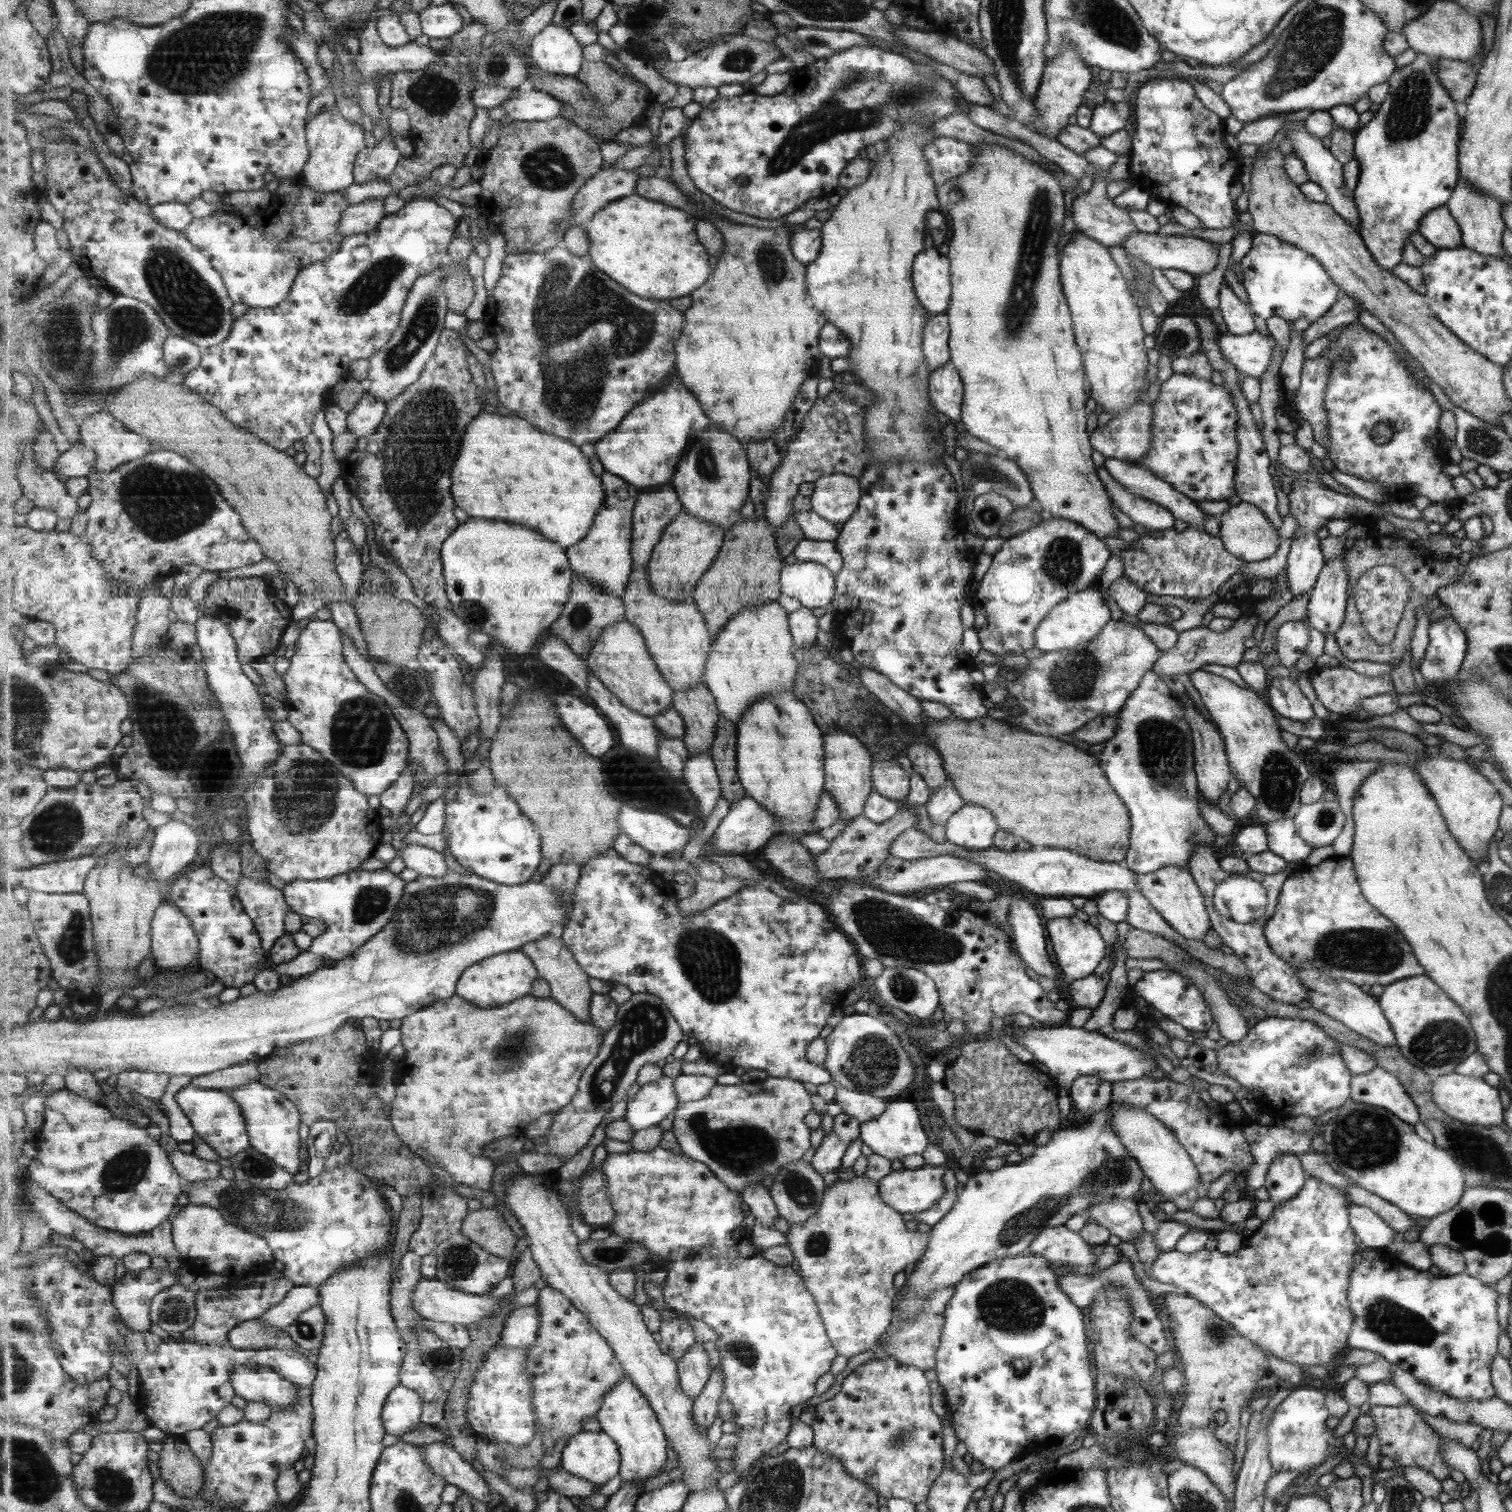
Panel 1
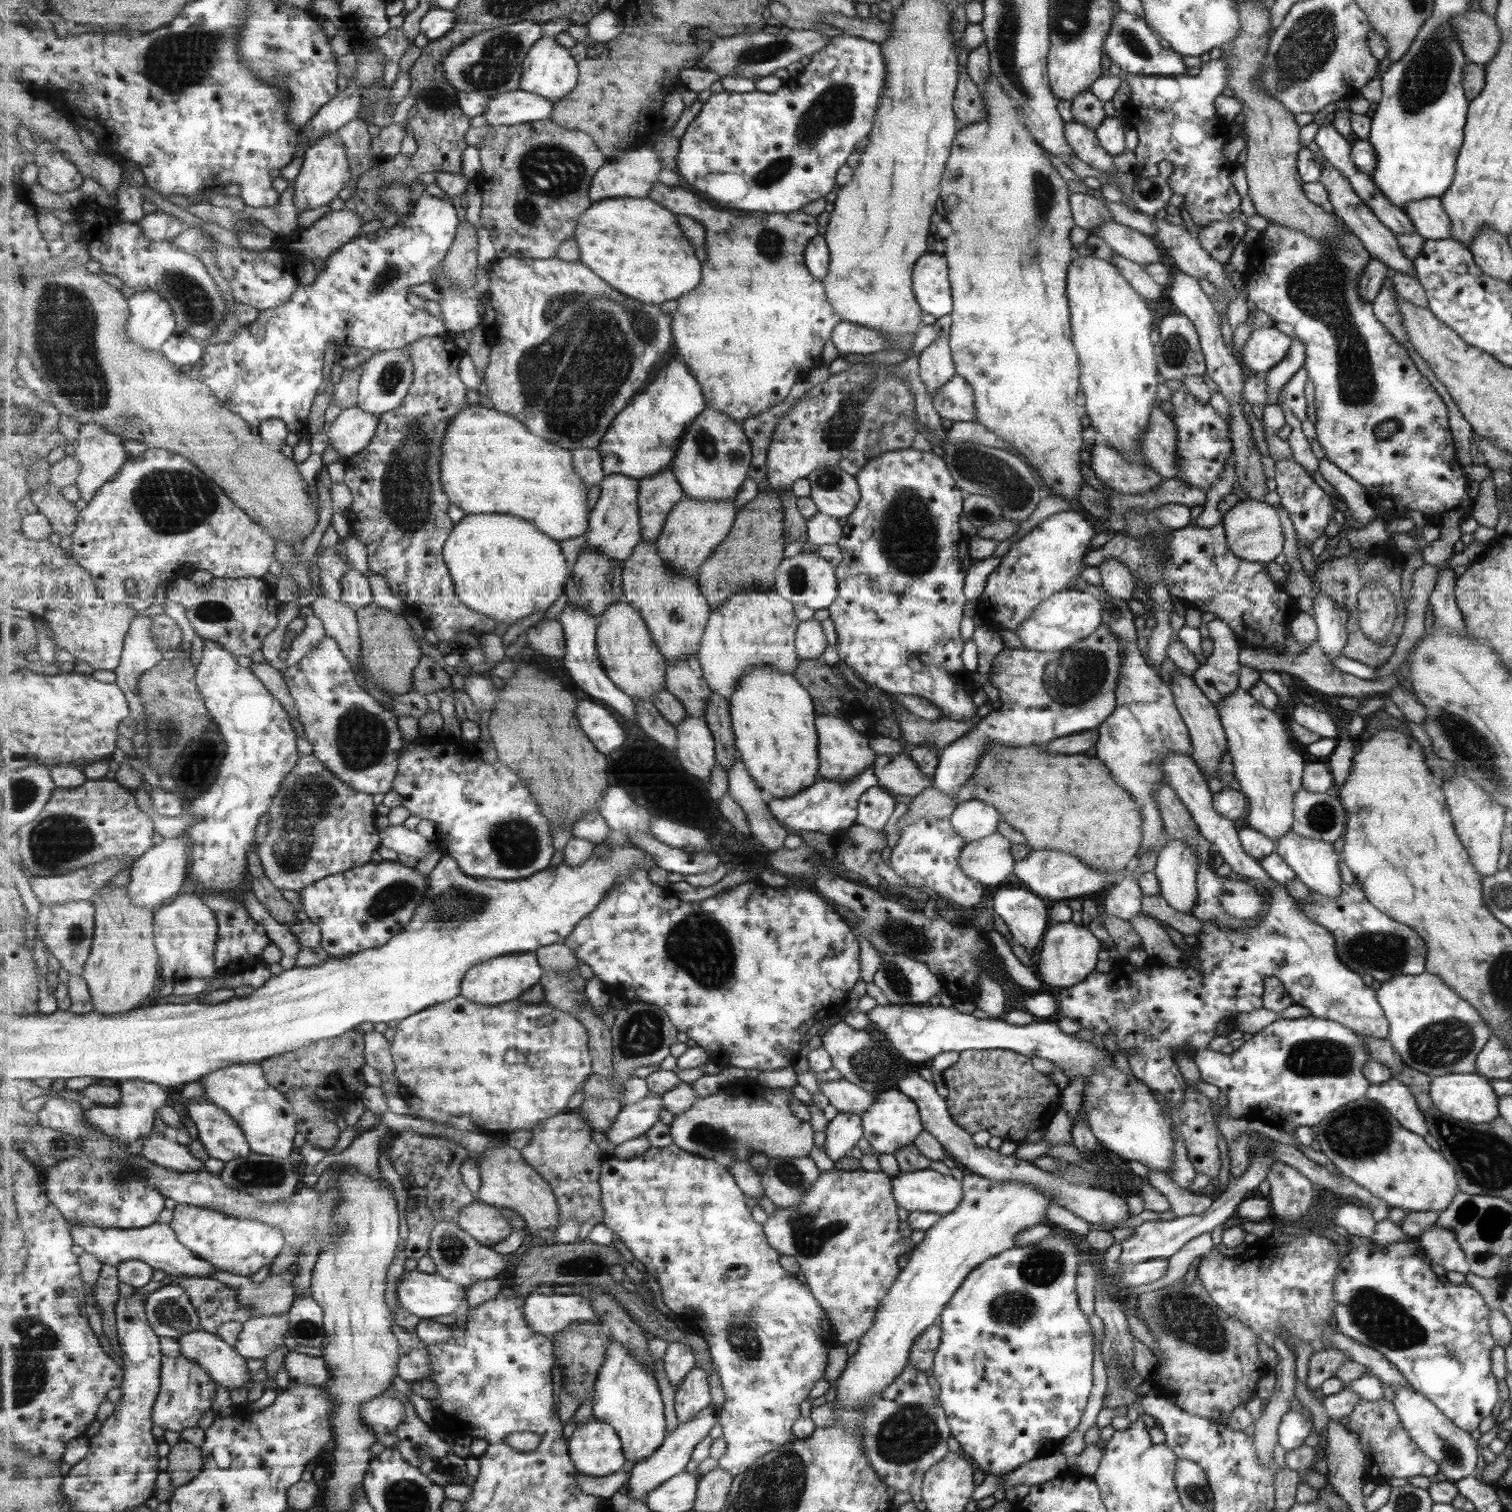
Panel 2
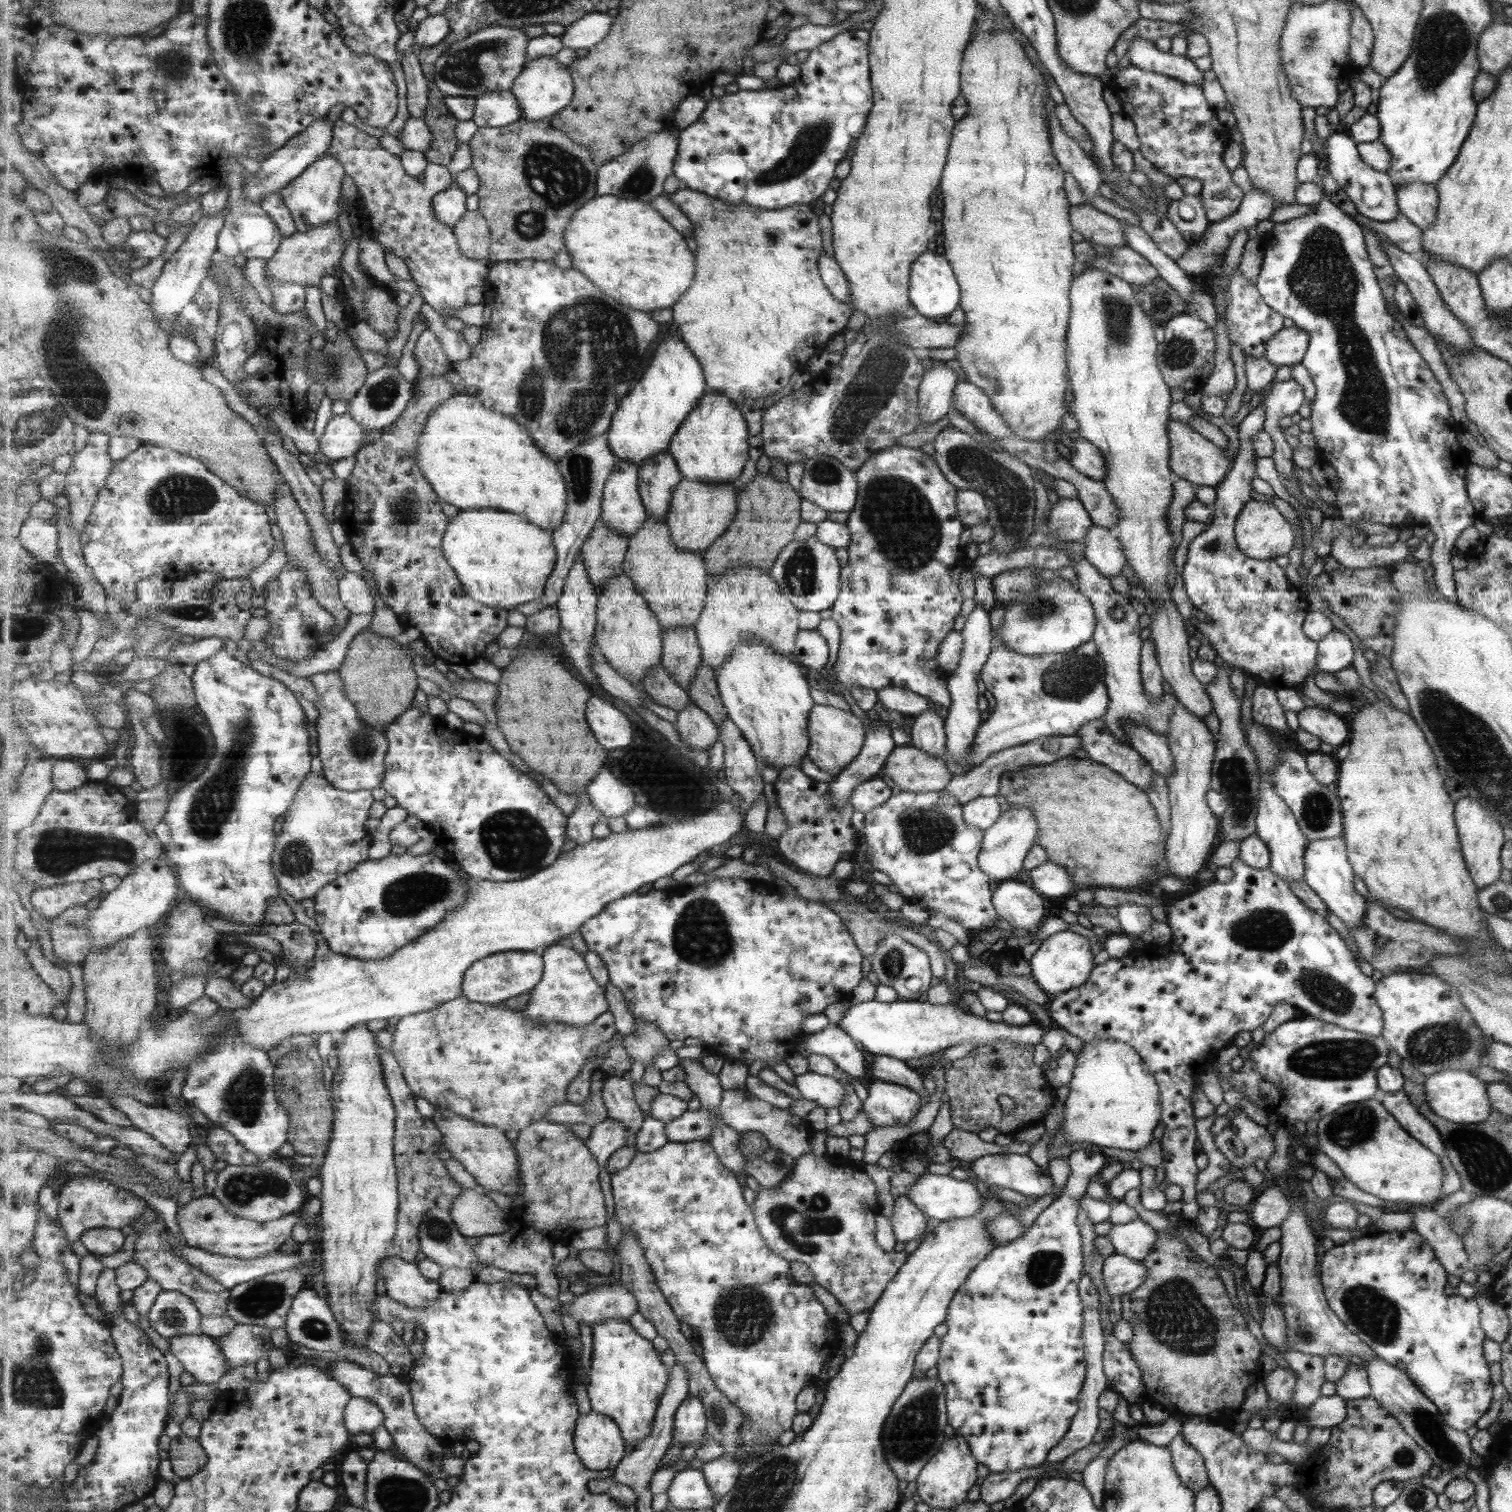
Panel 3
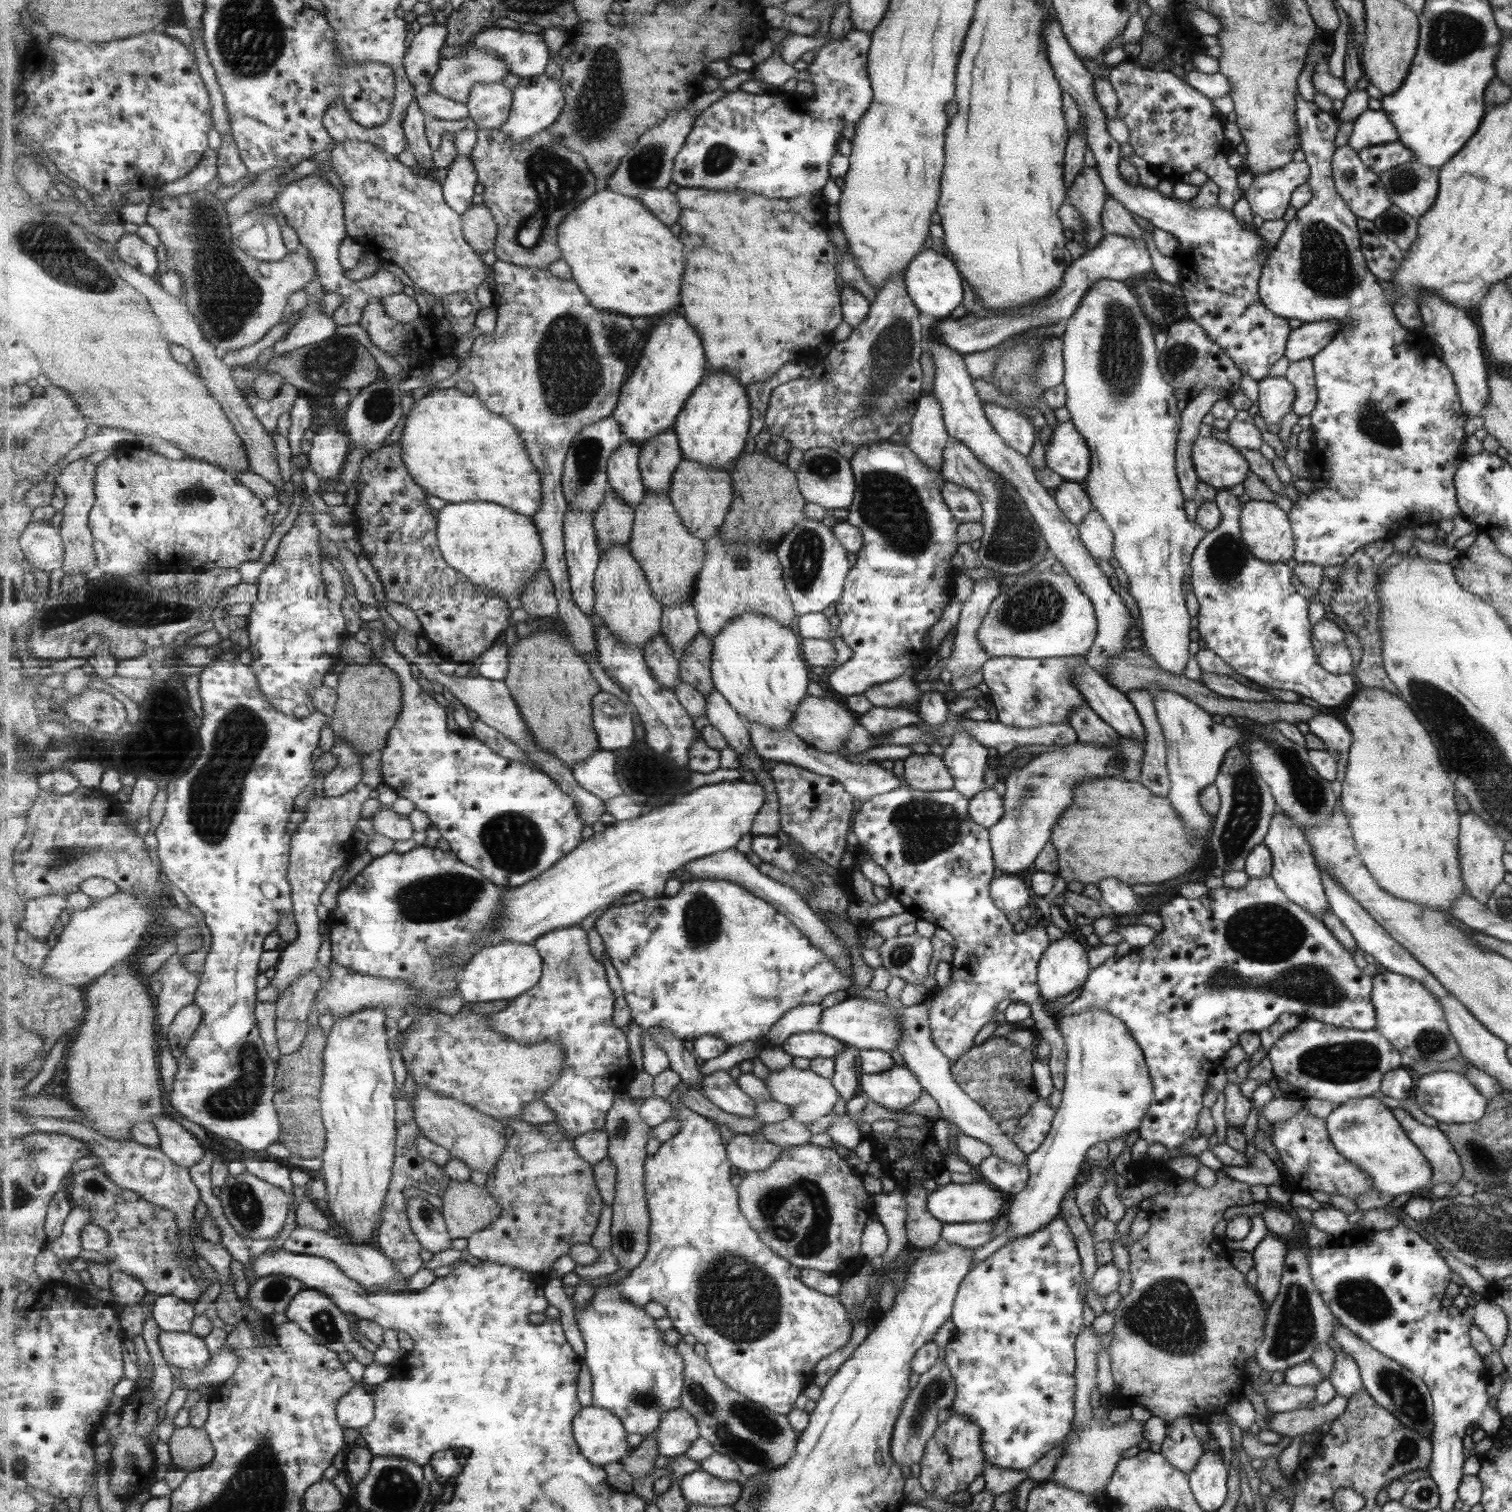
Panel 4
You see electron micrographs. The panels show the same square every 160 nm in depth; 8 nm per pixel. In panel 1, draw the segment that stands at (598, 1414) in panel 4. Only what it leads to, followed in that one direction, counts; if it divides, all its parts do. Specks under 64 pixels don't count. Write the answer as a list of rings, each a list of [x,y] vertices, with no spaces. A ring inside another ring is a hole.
[[[583,1431],[562,1450],[561,1466],[567,1472],[602,1486],[620,1474],[619,1445],[605,1431]]]

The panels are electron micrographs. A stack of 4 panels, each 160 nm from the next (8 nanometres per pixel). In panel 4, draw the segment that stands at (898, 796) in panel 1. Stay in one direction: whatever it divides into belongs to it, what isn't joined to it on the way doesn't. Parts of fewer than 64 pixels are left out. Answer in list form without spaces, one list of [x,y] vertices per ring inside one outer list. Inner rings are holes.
[[[932,752],[910,753],[902,758],[903,781],[906,786],[919,791],[941,791],[953,787],[953,778],[942,761]]]

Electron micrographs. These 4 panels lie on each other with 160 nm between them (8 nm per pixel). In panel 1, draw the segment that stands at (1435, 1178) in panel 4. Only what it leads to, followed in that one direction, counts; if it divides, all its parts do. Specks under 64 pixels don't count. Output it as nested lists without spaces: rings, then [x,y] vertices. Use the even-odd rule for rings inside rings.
[[[1377,1065],[1369,1072],[1350,1076],[1350,1099],[1384,1108],[1411,1126],[1418,1121],[1418,1110],[1398,1078]]]

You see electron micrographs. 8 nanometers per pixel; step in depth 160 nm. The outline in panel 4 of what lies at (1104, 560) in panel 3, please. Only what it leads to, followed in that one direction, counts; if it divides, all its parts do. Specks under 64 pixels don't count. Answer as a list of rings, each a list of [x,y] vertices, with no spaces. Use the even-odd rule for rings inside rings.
[[[1092,509],[1081,524],[1076,525],[1078,536],[1093,560],[1108,561],[1113,554],[1113,533],[1102,516]]]

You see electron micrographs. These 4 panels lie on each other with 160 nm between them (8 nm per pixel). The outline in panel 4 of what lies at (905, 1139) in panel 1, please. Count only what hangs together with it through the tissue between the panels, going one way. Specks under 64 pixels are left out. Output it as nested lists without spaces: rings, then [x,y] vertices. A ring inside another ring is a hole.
[[[894,1064],[889,1070],[862,1073],[858,1077],[859,1091],[881,1108],[903,1111],[921,1096],[917,1077],[905,1065]]]

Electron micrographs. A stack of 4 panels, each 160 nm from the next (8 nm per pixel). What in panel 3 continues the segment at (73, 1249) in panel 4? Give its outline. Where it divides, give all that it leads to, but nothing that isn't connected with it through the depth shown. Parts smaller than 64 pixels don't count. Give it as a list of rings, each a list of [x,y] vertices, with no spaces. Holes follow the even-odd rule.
[[[75,1175],[59,1193],[59,1221],[71,1242],[77,1242],[85,1231],[91,1229],[107,1227],[121,1230],[134,1226],[145,1215],[145,1211],[147,1202],[143,1198],[135,1196],[127,1188],[115,1186],[97,1176]]]

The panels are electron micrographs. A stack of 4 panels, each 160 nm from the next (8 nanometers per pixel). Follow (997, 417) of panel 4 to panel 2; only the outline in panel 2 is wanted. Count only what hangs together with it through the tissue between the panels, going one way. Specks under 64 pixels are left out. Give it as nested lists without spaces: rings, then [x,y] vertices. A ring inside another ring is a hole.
[[[953,373],[932,396],[936,416],[952,422],[973,421],[973,405],[972,388],[957,373]]]

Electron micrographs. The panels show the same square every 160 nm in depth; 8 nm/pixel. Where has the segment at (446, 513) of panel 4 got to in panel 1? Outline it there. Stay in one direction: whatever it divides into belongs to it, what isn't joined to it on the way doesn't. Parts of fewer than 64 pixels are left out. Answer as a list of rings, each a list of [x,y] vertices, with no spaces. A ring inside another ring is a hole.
[[[469,518],[455,529],[450,538],[446,540],[442,548],[444,575],[446,576],[446,591],[452,610],[459,618],[462,618],[473,632],[484,632],[490,636],[492,643],[502,647],[509,654],[527,654],[537,650],[542,638],[548,634],[550,628],[556,620],[563,614],[566,604],[572,597],[572,584],[574,583],[575,571],[571,568],[571,563],[566,553],[566,549],[555,541],[549,540],[546,536],[531,528],[523,528],[519,524],[509,524],[494,519],[475,520]]]

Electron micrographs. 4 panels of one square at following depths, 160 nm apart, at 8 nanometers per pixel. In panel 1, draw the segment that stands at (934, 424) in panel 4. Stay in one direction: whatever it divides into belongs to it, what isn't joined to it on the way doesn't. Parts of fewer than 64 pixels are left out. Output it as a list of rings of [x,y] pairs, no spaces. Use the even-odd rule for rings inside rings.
[[[947,313],[933,315],[923,331],[923,352],[930,372],[950,360]]]

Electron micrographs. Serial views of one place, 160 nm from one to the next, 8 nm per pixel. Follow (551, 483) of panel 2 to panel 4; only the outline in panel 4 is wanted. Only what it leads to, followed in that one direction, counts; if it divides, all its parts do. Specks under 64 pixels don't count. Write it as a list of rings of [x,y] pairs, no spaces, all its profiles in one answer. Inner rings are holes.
[[[456,387],[433,389],[413,403],[401,434],[403,462],[415,480],[430,496],[438,496],[451,504],[479,502],[503,505],[525,516],[535,516],[543,504],[543,481],[540,470],[527,452],[526,440],[506,417],[491,412],[477,394],[468,396]]]

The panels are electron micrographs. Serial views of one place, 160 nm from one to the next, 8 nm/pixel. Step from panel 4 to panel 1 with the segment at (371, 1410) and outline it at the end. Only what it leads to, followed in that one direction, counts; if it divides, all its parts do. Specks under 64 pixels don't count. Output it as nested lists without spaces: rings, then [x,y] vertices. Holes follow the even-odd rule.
[[[399,1385],[387,1399],[383,1411],[386,1432],[401,1436],[413,1431],[421,1423],[424,1398],[415,1389]]]

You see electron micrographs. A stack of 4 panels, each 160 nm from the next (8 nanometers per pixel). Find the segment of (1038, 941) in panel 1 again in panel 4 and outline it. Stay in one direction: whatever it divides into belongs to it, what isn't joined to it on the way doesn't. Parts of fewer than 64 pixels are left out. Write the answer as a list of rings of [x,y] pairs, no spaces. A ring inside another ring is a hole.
[[[1004,873],[994,877],[990,882],[990,899],[993,901],[995,908],[1000,909],[1003,913],[1017,912],[1025,908],[1031,900],[1027,886],[1011,878],[1011,875]]]

